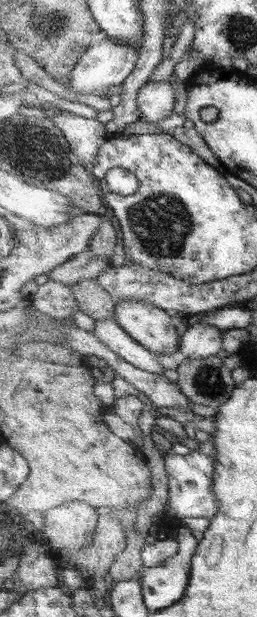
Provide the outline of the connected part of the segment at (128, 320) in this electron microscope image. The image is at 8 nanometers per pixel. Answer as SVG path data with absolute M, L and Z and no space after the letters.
M121 302L116 306L116 321L139 344L157 353L175 353L181 347L182 337L177 334L177 326L173 324L173 313L169 313L149 302Z

